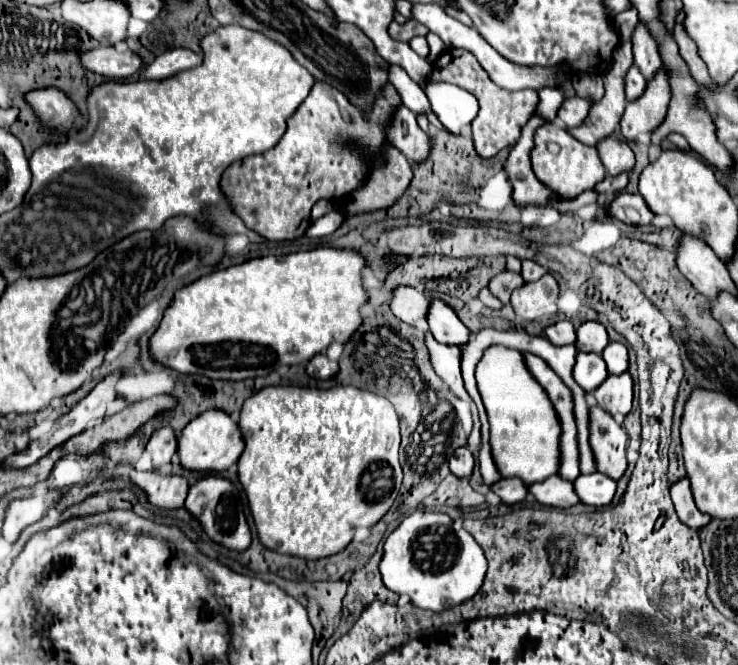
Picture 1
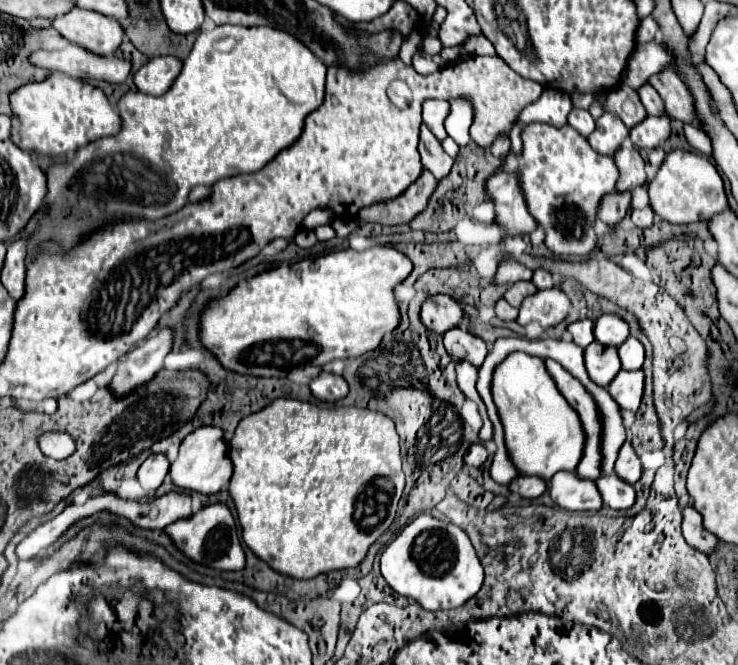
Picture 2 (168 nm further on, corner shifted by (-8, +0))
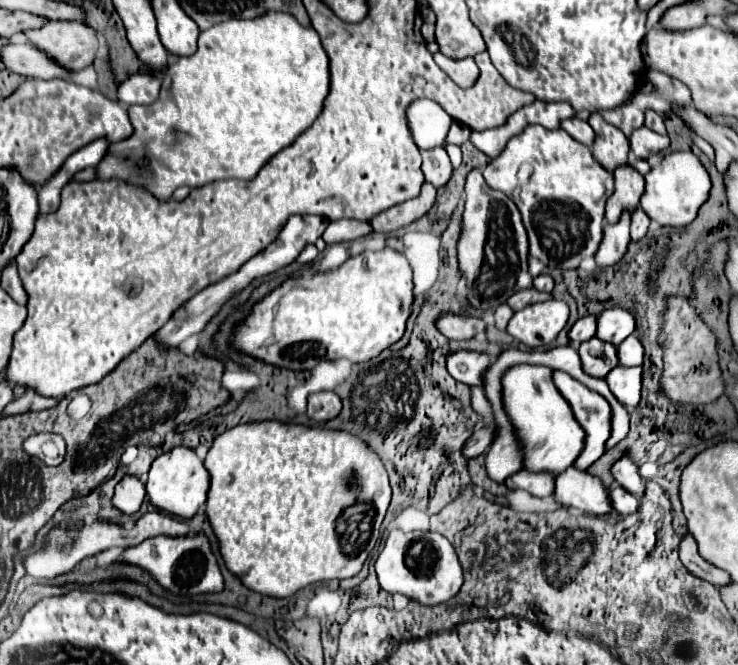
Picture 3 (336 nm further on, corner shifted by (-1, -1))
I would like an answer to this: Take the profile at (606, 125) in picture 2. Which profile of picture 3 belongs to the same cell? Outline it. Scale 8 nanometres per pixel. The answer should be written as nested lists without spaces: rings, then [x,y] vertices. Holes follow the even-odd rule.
[[[592,114],[588,118],[588,124],[596,132],[596,140],[592,144],[594,158],[608,170],[614,172],[618,166],[628,164],[628,152],[630,144],[624,132],[612,124],[608,124],[600,114]]]

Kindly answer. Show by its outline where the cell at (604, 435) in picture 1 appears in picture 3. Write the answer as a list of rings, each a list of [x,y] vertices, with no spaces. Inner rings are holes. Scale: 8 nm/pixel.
[[[620,458],[614,466],[612,466],[612,474],[616,478],[616,482],[626,488],[630,494],[634,496],[642,496],[644,494],[644,482],[642,476],[638,474],[638,466],[630,460],[630,458]]]

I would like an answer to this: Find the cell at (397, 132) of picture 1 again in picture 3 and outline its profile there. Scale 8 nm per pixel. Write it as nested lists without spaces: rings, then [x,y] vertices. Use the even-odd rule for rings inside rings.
[[[438,146],[434,150],[422,150],[420,154],[422,154],[422,160],[424,160],[422,172],[426,176],[426,182],[434,184],[436,188],[444,186],[450,180],[452,170],[454,170],[446,150],[442,146]]]

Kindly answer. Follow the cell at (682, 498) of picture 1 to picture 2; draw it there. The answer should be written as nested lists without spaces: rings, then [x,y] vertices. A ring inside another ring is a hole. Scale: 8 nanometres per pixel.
[[[687,505],[683,509],[683,537],[689,541],[689,545],[697,547],[703,553],[711,553],[717,545],[717,537],[713,537],[701,521],[701,515],[693,509],[693,505]]]

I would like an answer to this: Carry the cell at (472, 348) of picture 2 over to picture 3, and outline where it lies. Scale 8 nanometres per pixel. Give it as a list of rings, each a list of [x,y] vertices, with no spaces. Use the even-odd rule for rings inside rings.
[[[464,350],[450,354],[446,360],[450,376],[466,386],[484,386],[484,374],[490,364],[490,356]]]

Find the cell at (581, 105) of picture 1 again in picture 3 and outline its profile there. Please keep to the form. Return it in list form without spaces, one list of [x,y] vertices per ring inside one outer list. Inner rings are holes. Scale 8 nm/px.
[[[568,118],[568,120],[564,120],[562,122],[562,128],[574,138],[574,140],[578,140],[578,142],[582,142],[582,144],[586,144],[586,146],[592,146],[594,144],[594,130],[590,128],[590,124],[588,122],[584,122],[584,120],[580,120],[580,118]]]

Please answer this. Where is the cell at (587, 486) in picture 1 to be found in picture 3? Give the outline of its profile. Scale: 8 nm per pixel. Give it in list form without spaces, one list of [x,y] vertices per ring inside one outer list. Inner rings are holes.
[[[614,486],[610,488],[610,500],[612,500],[612,508],[620,514],[634,514],[640,508],[640,502],[636,496],[632,496],[630,492],[626,492],[622,486]]]

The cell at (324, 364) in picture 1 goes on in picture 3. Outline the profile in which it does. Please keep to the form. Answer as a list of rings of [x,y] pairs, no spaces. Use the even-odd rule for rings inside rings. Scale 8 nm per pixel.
[[[318,392],[308,398],[308,418],[314,422],[326,422],[340,414],[342,402],[334,392]]]

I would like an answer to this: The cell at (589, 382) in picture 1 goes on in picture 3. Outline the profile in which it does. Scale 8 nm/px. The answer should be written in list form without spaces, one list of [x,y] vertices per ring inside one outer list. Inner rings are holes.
[[[590,338],[588,342],[580,344],[580,360],[586,374],[604,378],[614,366],[618,366],[616,346],[610,342],[602,342],[600,338]]]

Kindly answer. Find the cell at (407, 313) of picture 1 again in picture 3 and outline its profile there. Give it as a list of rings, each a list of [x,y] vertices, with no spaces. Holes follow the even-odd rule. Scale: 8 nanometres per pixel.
[[[446,314],[442,316],[438,322],[438,330],[448,338],[448,340],[470,340],[478,334],[486,330],[484,320],[476,320],[470,316],[454,316],[454,314]]]

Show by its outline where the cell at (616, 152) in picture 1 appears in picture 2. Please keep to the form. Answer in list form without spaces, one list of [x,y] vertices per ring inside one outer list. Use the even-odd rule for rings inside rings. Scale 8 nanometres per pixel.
[[[621,147],[615,155],[615,165],[619,169],[619,181],[617,181],[617,191],[627,191],[643,185],[647,181],[645,173],[645,161],[639,155],[635,147]]]

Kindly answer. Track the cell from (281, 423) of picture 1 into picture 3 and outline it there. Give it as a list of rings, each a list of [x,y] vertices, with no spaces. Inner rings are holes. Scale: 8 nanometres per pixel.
[[[276,420],[240,424],[212,442],[204,464],[210,474],[206,516],[224,564],[248,590],[270,598],[288,598],[314,582],[356,576],[378,540],[378,522],[382,524],[392,494],[382,460],[362,440],[340,430],[282,424]],[[352,478],[358,488],[350,488]]]

